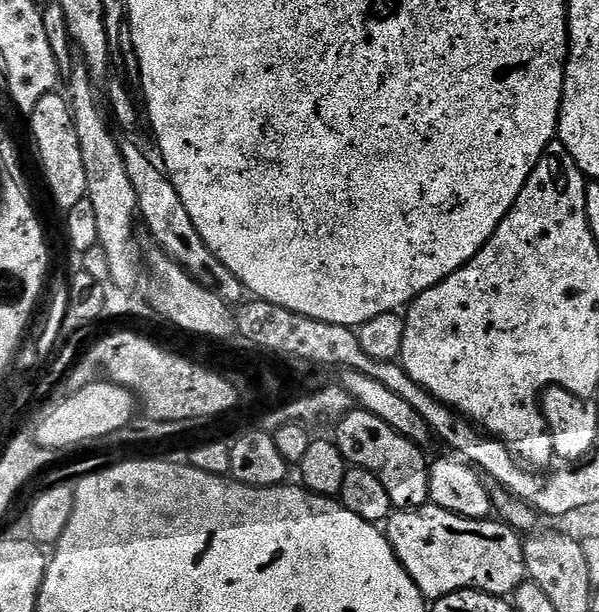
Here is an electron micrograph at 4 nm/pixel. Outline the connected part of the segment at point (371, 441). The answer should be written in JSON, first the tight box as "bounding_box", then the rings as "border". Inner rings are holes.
{"bounding_box":[334,410,429,509],"border":[[[353,410],[347,412],[335,425],[334,443],[349,465],[365,468],[376,475],[390,494],[393,509],[423,508],[429,503],[428,469],[429,457],[424,457],[425,449],[412,440],[407,440],[394,426],[382,422],[372,412]]]}

